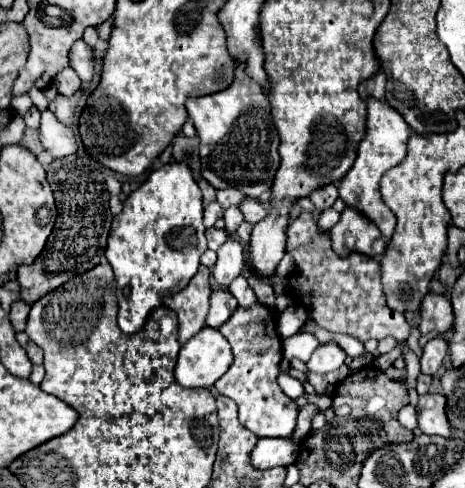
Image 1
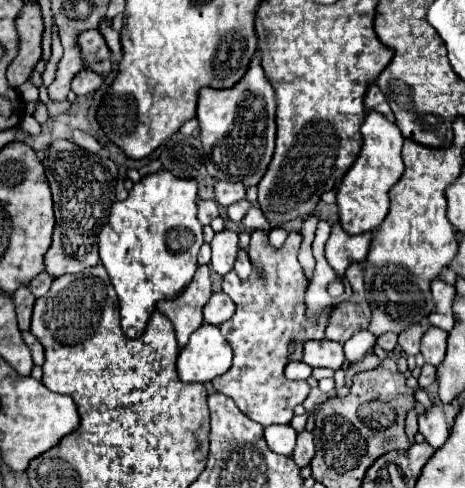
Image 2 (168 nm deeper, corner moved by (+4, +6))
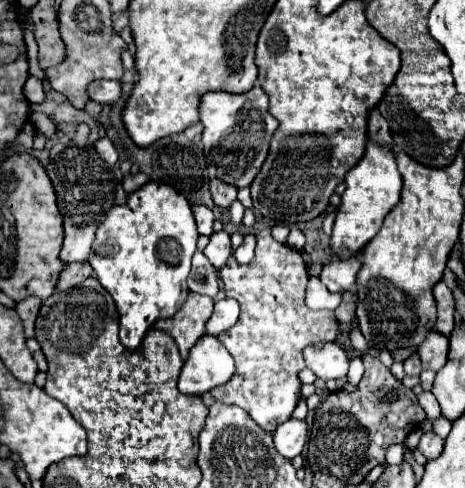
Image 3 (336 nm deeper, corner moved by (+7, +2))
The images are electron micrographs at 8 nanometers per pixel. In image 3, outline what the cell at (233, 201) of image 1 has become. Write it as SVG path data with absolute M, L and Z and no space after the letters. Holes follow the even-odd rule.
M219 178L211 180L211 194L213 194L213 202L221 208L229 208L229 204L237 200L237 188Z

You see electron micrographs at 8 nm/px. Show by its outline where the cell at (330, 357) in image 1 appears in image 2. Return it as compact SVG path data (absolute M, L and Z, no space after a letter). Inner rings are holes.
M308 340L304 342L304 354L302 360L316 368L332 368L338 370L344 364L344 352L342 352L342 344L336 344L332 340Z

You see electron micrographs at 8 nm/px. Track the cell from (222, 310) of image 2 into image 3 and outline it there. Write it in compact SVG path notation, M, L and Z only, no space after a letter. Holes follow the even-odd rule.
M223 298L215 302L215 310L207 322L207 334L211 336L219 336L221 332L229 330L231 326L235 326L239 318L239 304L237 300L231 298Z

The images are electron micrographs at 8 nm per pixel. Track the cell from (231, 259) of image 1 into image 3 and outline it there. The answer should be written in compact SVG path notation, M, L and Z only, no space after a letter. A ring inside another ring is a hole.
M225 230L213 232L209 236L209 244L205 246L205 256L215 268L221 268L221 264L225 264L225 260L231 256L231 252L233 252L233 248L229 242L229 234Z

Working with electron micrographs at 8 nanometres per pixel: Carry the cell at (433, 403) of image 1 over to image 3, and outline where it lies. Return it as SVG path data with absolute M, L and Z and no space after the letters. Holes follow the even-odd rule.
M425 432L419 440L419 446L421 454L427 458L427 460L433 460L433 458L439 458L441 452L443 452L443 440L435 434L435 432Z

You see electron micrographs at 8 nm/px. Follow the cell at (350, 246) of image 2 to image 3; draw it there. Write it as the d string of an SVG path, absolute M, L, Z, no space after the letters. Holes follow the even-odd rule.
M353 256L349 260L335 258L323 268L319 278L327 286L329 292L347 292L353 288L359 268L361 268L361 262L357 256Z

